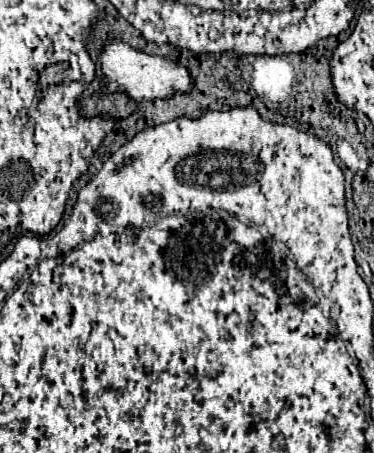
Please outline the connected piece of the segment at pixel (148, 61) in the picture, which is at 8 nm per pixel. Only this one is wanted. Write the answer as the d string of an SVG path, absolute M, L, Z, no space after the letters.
M110 42L102 54L100 54L100 64L102 64L102 72L104 72L104 80L106 80L106 88L102 88L102 92L112 92L112 90L124 90L128 92L134 100L156 100L156 98L166 98L174 92L190 92L192 80L190 74L184 66L170 62L168 58L160 58L160 56L150 56L144 52L138 52L134 48L130 48L126 42Z

